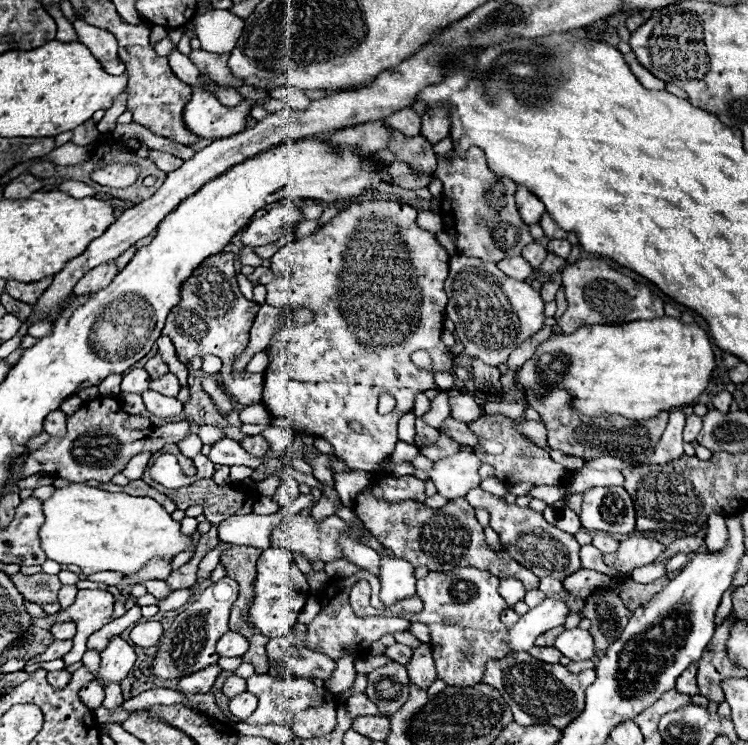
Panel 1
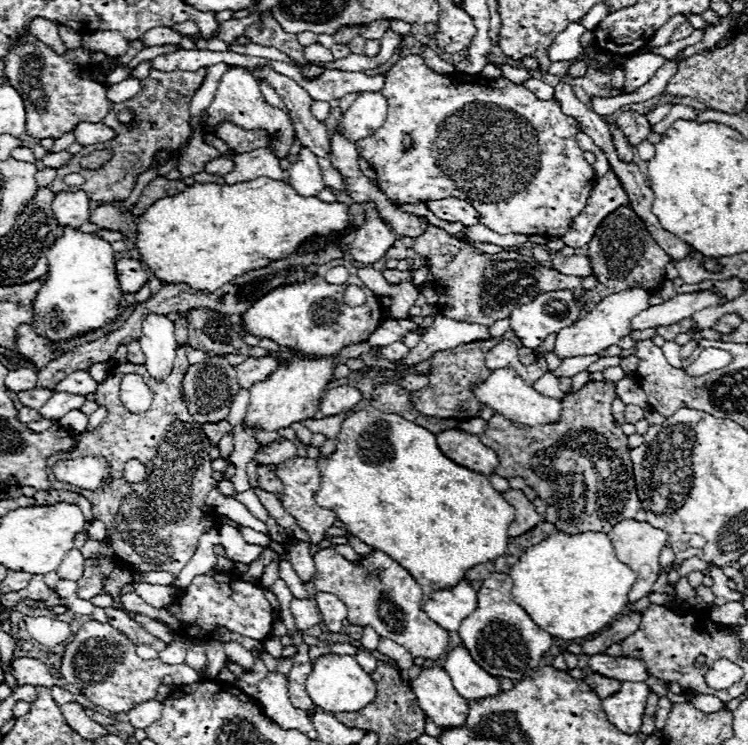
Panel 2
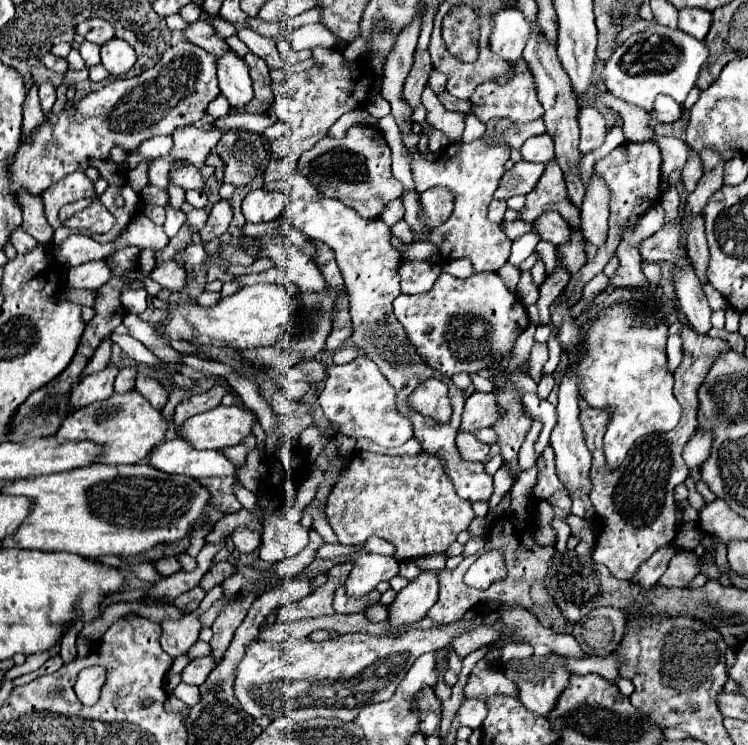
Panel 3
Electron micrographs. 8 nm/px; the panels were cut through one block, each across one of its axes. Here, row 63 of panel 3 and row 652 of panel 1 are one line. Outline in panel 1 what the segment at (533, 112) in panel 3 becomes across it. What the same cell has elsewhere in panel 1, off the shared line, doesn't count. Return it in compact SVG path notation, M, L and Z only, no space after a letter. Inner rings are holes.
M510 652L502 660L488 662L484 674L484 682L502 692L518 724L550 724L556 728L566 728L574 718L578 718L578 714L582 714L586 706L584 690L594 684L594 678L594 670L572 674L562 664L546 664L538 658L532 658L528 652Z

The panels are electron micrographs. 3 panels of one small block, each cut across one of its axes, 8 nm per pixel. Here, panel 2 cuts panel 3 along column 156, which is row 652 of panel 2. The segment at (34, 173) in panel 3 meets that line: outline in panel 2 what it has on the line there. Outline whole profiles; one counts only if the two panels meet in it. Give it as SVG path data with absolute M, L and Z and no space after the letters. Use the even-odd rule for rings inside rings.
M88 620L78 628L72 638L64 644L60 674L72 686L76 686L92 704L106 708L110 712L128 712L140 702L152 700L164 676L172 676L176 684L194 684L200 680L198 672L186 664L164 664L158 658L142 660L136 656L136 644L128 640L120 630L112 628L108 622Z

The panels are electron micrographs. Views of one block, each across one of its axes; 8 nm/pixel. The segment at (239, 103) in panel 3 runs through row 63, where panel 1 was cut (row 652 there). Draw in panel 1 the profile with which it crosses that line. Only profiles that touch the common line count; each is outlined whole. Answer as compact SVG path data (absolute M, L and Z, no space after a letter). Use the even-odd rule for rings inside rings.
M228 630L228 632L216 642L216 652L218 652L220 656L230 656L230 658L234 658L234 656L242 656L246 650L248 650L246 638L244 638L242 634L238 634L238 632L232 632L232 630Z

